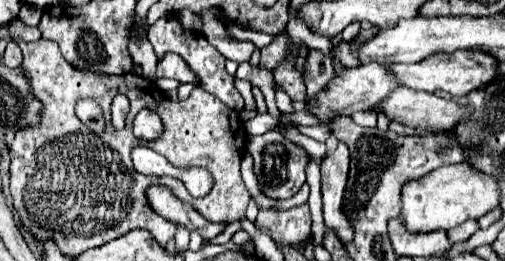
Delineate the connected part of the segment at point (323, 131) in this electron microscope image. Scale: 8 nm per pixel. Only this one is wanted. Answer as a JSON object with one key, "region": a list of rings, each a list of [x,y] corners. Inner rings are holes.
{"region":[[[318,124],[315,126],[297,126],[298,130],[311,138],[314,138],[320,142],[326,142],[326,140],[332,134],[332,129],[328,124]]]}

